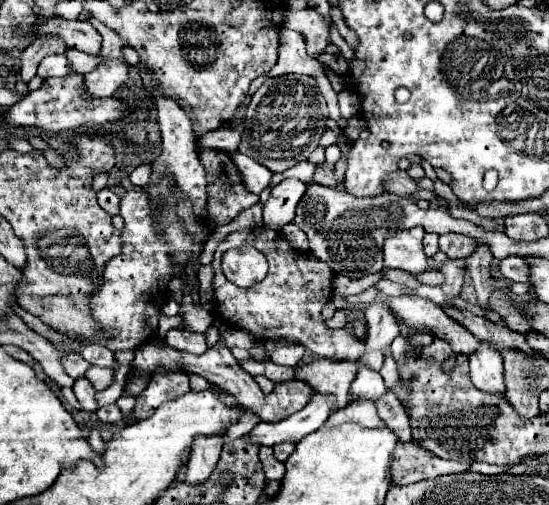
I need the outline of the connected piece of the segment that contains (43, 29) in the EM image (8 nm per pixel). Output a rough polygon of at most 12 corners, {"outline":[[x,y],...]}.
{"outline":[[38,19],[26,39],[60,37],[68,49],[98,53],[102,43],[88,21]]}

